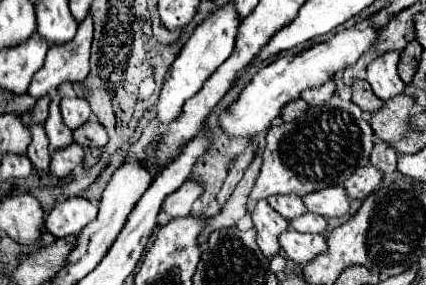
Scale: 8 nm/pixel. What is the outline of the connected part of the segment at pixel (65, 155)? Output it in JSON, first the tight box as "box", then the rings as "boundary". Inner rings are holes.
{"box":[49,142,85,178],"boundary":[[[73,142],[73,144],[69,144],[65,148],[59,148],[59,150],[55,150],[51,154],[51,166],[49,168],[51,168],[51,172],[55,176],[65,178],[65,176],[69,176],[75,170],[77,164],[83,162],[83,154],[85,154],[83,146]]]}

